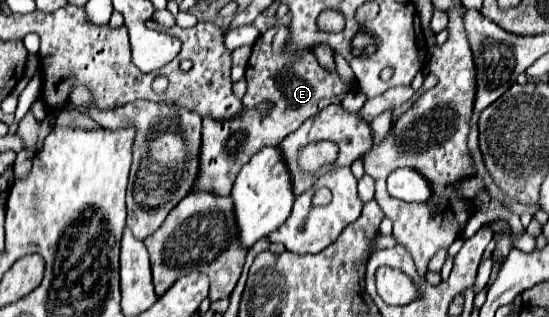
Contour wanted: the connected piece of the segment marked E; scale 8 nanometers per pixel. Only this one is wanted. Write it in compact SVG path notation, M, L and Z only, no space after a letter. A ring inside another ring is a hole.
M273 25L253 45L253 53L247 65L247 91L243 97L243 113L231 117L231 121L215 121L213 117L203 119L203 145L201 145L201 175L193 191L205 189L215 195L229 195L239 169L263 147L277 145L299 129L299 125L325 109L327 105L339 105L345 95L353 89L353 83L345 83L337 71L327 71L319 65L313 51L303 51L301 57L291 59L285 53L289 43L289 27ZM259 103L273 103L267 113L257 109Z

